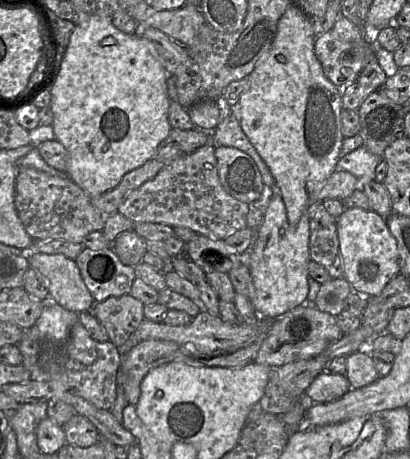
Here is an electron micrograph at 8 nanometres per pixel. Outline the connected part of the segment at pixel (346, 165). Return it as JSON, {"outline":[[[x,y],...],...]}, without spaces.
{"outline":[[[364,146],[339,158],[336,170],[347,171],[354,175],[360,184],[375,179],[375,169],[381,162],[382,157],[369,152]]]}

